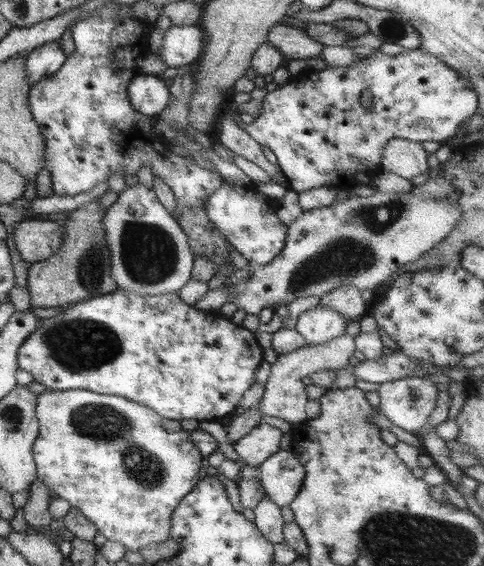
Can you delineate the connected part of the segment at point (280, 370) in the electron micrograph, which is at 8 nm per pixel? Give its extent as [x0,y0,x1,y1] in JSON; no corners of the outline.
[260,334,356,425]

